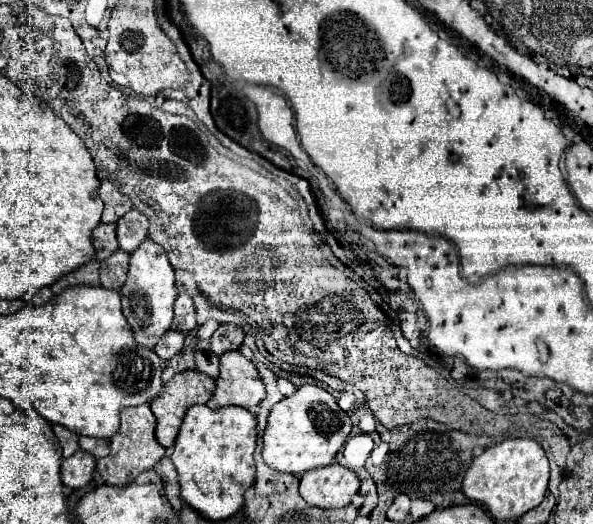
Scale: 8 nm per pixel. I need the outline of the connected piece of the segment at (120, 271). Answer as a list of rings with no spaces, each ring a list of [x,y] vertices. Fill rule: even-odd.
[[[117,250],[117,252],[113,252],[113,256],[105,258],[99,268],[101,286],[119,290],[127,276],[127,262],[129,262],[129,254],[123,250]]]

